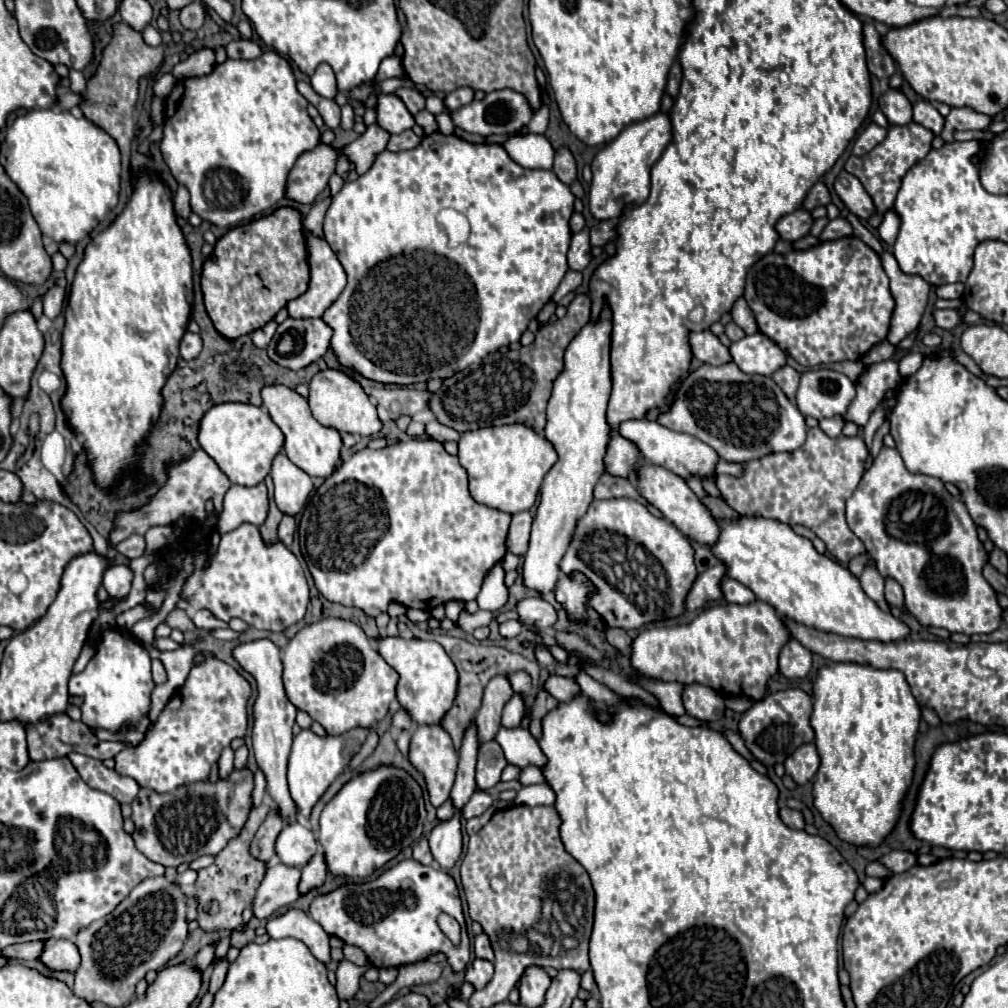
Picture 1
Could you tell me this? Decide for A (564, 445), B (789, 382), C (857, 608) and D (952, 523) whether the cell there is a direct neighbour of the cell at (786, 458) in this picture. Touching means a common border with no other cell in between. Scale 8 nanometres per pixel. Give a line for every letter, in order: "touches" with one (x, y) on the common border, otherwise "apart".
A: apart
B: apart
C: touches (768, 519)
D: touches (846, 518)

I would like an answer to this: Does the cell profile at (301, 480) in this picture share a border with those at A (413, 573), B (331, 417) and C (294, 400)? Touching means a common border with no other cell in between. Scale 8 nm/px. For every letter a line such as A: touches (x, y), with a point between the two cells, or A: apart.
A: touches (305, 507)
B: apart
C: touches (296, 465)

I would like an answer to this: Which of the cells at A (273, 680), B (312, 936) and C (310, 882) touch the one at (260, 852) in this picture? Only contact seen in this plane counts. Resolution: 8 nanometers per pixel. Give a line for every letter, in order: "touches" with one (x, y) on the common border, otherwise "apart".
A: touches (280, 815)
B: apart
C: apart

